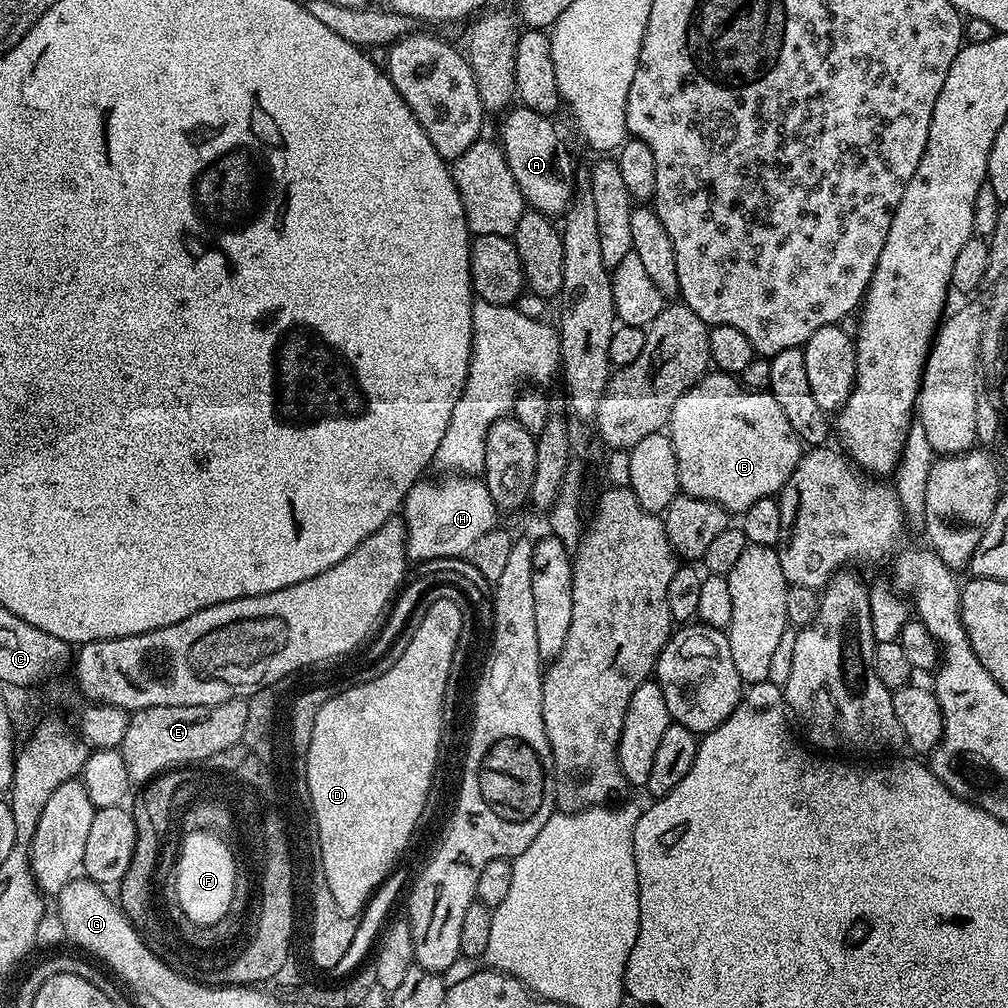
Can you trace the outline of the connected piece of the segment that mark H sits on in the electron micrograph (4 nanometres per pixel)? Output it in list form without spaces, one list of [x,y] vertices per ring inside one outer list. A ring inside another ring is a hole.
[[[456,474],[451,478],[440,478],[444,480],[428,479],[420,479],[408,491],[402,505],[402,523],[404,531],[408,533],[408,559],[415,562],[415,560],[440,560],[443,556],[463,557],[470,550],[470,546],[474,546],[474,541],[494,526],[494,520],[492,520],[494,505],[488,485],[483,479],[463,474]]]

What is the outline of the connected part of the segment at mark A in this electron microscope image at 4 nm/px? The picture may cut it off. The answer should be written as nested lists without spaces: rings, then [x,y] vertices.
[[[512,106],[503,113],[498,143],[504,149],[504,157],[514,174],[514,182],[524,195],[525,205],[529,209],[541,212],[549,218],[563,217],[572,203],[572,158],[564,149],[556,128],[549,117],[523,106]]]

